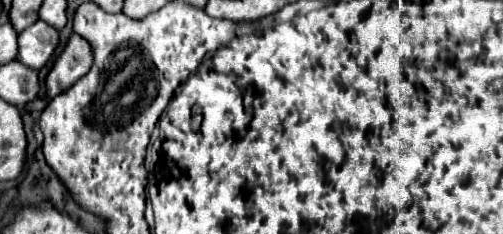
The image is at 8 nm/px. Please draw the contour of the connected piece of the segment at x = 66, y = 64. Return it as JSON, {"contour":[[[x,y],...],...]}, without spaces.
{"contour":[[[72,33],[64,53],[56,59],[50,75],[46,77],[46,89],[50,97],[56,97],[58,93],[66,91],[70,85],[74,85],[82,75],[86,75],[94,65],[94,51],[92,45],[84,39]]]}

